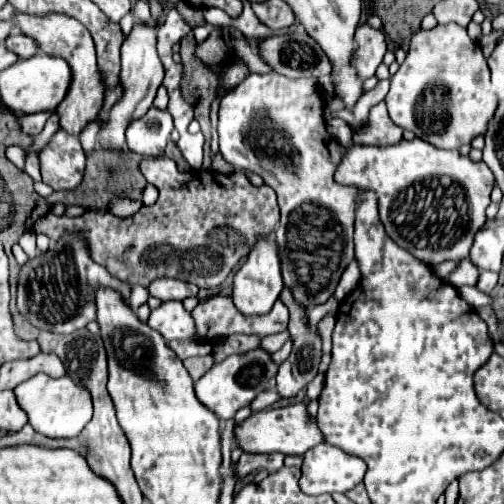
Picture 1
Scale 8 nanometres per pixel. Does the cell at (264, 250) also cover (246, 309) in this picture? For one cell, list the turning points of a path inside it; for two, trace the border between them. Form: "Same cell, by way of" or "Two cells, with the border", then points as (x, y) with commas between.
Same cell, by way of (275, 291), (248, 309)

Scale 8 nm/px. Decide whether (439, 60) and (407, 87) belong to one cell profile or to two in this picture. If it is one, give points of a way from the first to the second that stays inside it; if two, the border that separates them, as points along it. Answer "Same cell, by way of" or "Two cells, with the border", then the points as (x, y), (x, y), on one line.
Same cell, by way of (425, 76)

